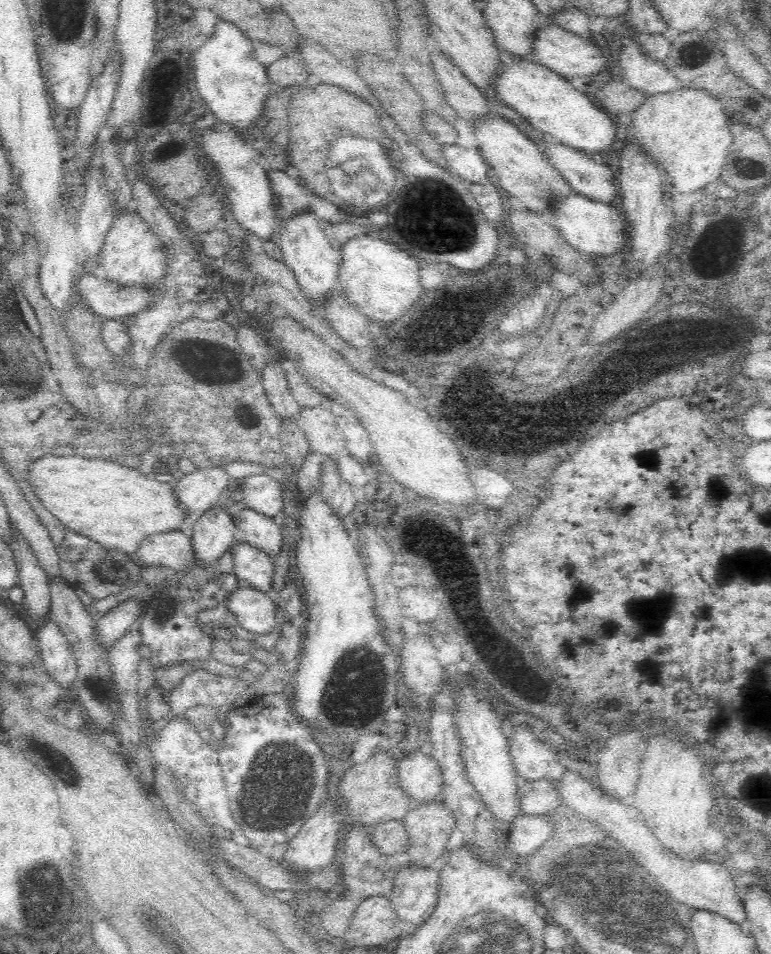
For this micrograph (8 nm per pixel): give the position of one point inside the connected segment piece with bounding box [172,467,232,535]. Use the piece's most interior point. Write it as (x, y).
(198, 492)

